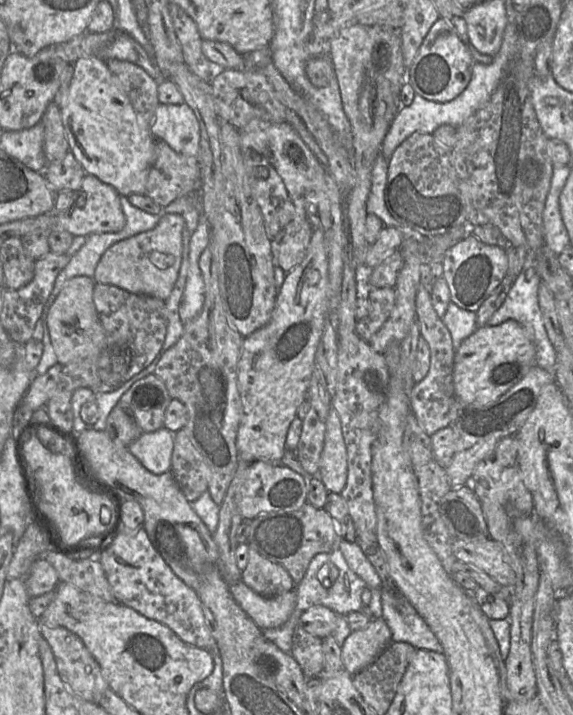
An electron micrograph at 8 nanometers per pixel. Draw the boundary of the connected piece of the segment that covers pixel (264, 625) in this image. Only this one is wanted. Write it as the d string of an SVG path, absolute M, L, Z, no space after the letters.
M243 581L231 583L228 588L239 607L262 631L283 625L295 609L294 590L265 597L255 593Z

